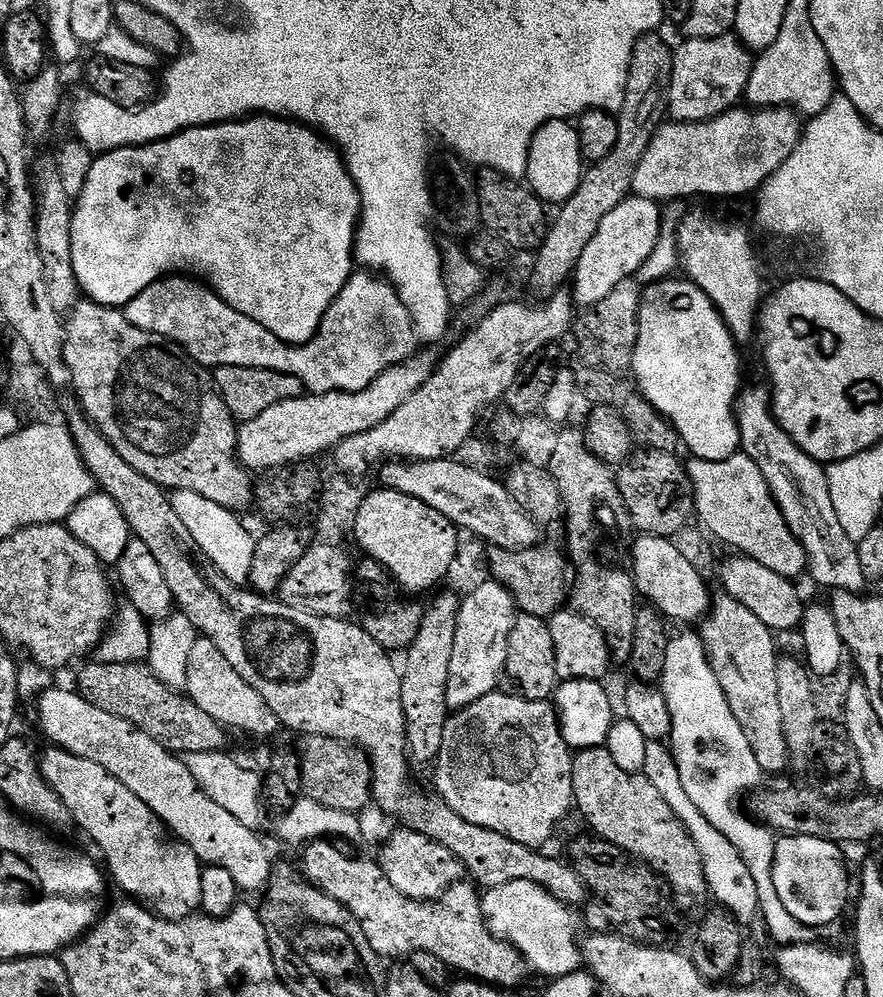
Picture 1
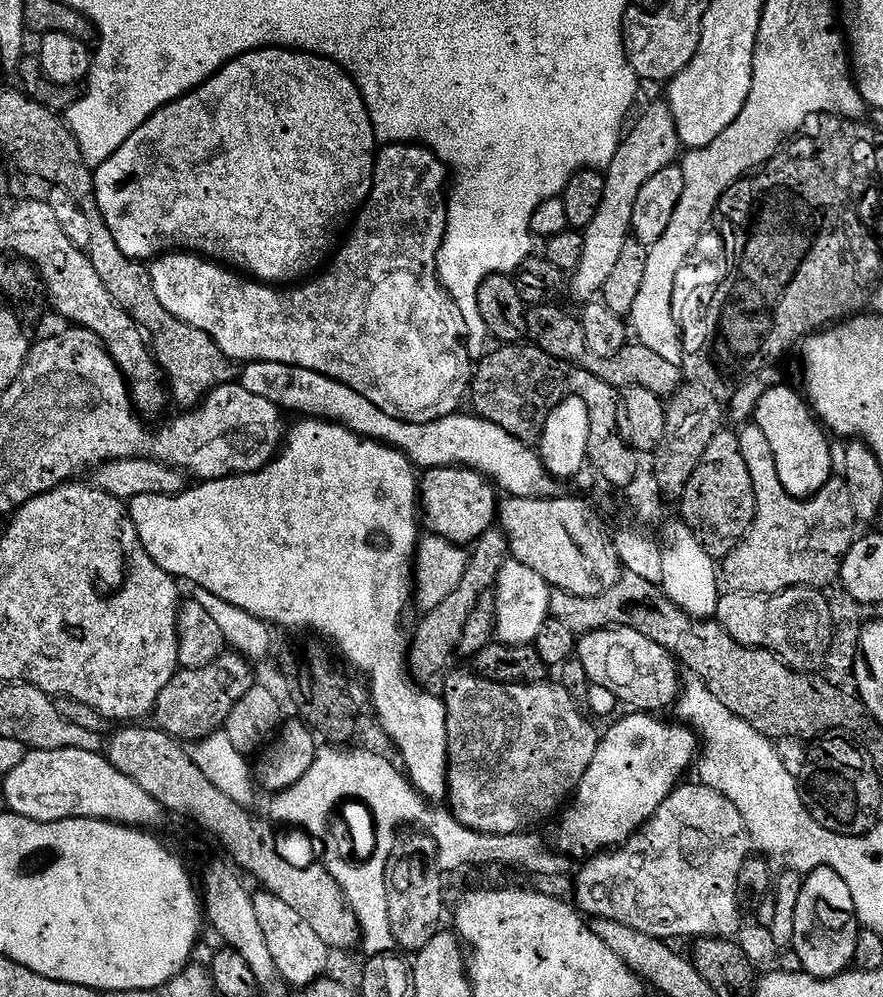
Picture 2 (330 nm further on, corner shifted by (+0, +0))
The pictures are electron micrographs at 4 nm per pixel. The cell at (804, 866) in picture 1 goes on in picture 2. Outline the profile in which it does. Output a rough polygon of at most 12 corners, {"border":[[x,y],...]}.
{"border":[[834,870],[804,876],[790,945],[820,980],[849,971],[861,927]]}

